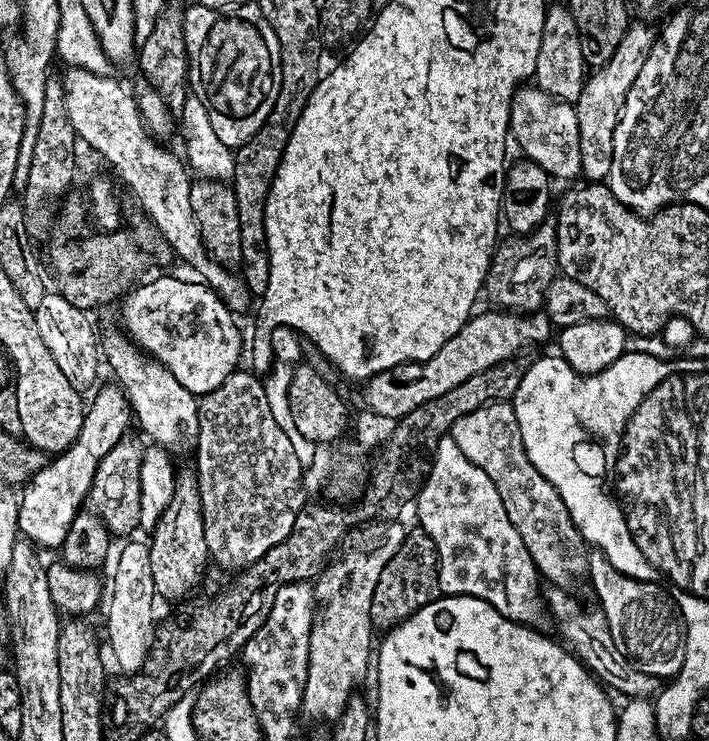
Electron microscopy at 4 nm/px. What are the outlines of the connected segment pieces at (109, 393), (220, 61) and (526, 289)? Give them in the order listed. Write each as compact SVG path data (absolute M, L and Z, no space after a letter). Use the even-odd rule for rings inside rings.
M115 387L102 389L93 398L92 404L90 400L90 407L84 413L84 425L80 431L80 437L65 452L49 459L48 465L41 472L32 476L32 479L23 485L22 491L19 493L19 533L25 539L30 540L37 549L59 550L66 538L66 532L70 530L70 522L74 522L74 518L85 507L88 491L92 489L94 474L98 470L102 458L106 458L106 454L110 454L110 450L114 450L114 446L118 446L118 442L123 436L129 435L130 428L128 428L128 423L131 425L134 420L132 410L123 387Z
M196 2L196 4L187 5L184 8L184 45L188 51L188 82L191 95L198 97L202 106L206 106L206 114L210 114L210 126L214 126L218 139L230 149L241 148L254 134L258 134L262 122L266 122L266 114L270 114L270 110L274 110L274 98L278 98L280 47L278 46L278 38L274 38L274 30L270 30L270 22L266 22L262 10L254 2L248 2L248 4L240 2L235 8L226 9L211 8L203 2Z
M551 219L543 220L533 232L512 234L509 240L501 239L492 254L492 264L488 268L488 276L484 279L483 291L493 300L495 307L517 314L531 314L544 303L544 294L551 280L558 275L558 242L556 241L556 225Z

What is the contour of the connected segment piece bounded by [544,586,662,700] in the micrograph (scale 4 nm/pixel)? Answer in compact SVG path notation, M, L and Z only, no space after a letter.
M560 586L549 587L544 594L545 607L549 615L556 620L558 630L563 636L561 639L571 646L576 659L593 676L603 681L611 691L616 690L628 696L624 698L639 700L638 698L646 696L650 698L657 694L662 687L661 679L656 675L638 670L632 661L620 655L613 636L609 632L604 612L596 606L592 606L588 612L582 612L581 604L567 592L567 589Z

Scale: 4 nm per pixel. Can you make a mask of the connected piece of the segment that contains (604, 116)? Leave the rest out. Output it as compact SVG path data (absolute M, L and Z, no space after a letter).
M629 23L626 34L622 34L622 42L618 42L618 50L610 57L610 62L595 69L585 79L584 89L574 101L578 114L578 140L582 150L583 179L588 182L607 181L610 166L614 162L614 130L620 121L620 115L626 102L626 94L630 86L634 86L634 78L638 78L638 70L646 62L650 50L656 45L657 29L648 24Z

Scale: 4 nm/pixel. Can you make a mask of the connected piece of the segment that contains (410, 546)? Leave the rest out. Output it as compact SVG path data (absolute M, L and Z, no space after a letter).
M413 528L413 532L403 533L398 550L379 567L378 586L374 586L374 598L370 602L373 629L387 630L441 595L440 556L436 553L436 544L423 528Z

